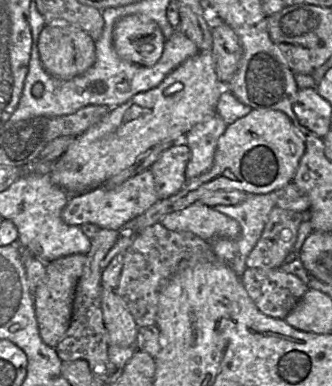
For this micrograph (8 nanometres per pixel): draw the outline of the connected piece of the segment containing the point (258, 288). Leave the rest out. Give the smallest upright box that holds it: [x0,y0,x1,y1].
[241,267,309,320]

